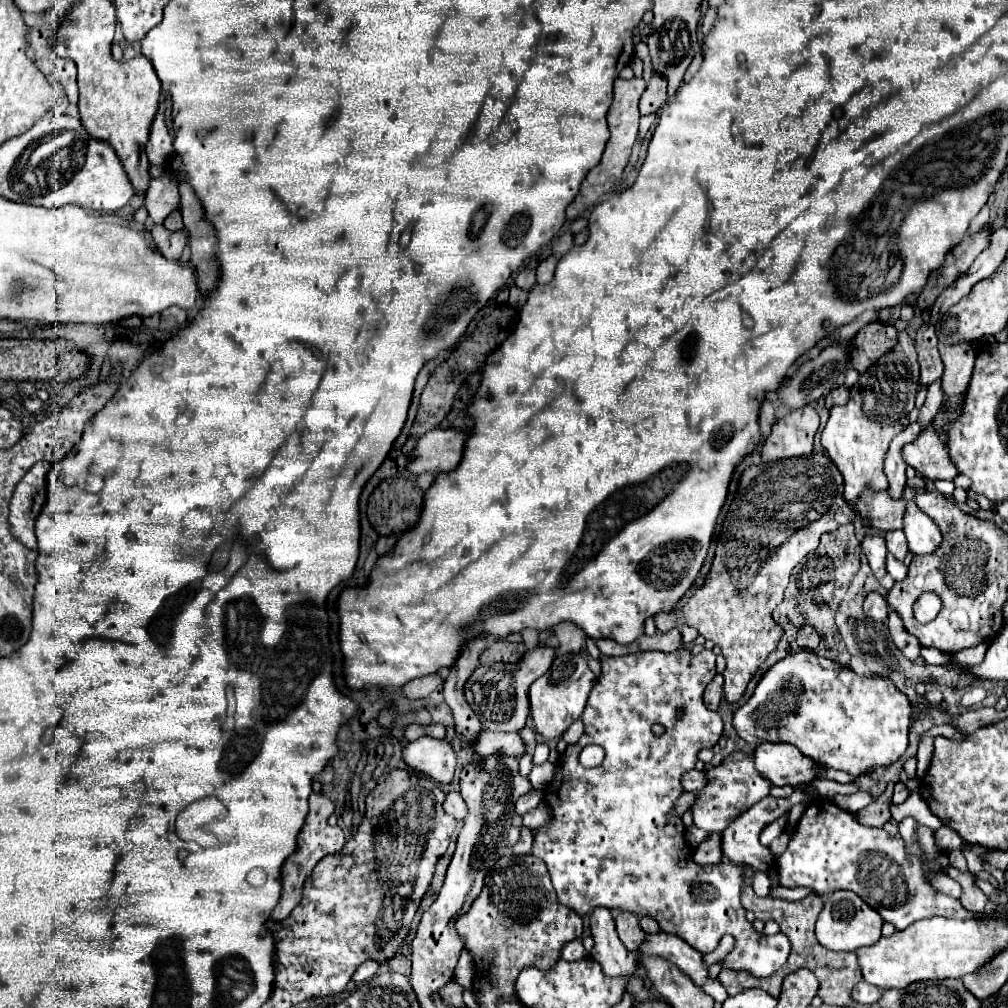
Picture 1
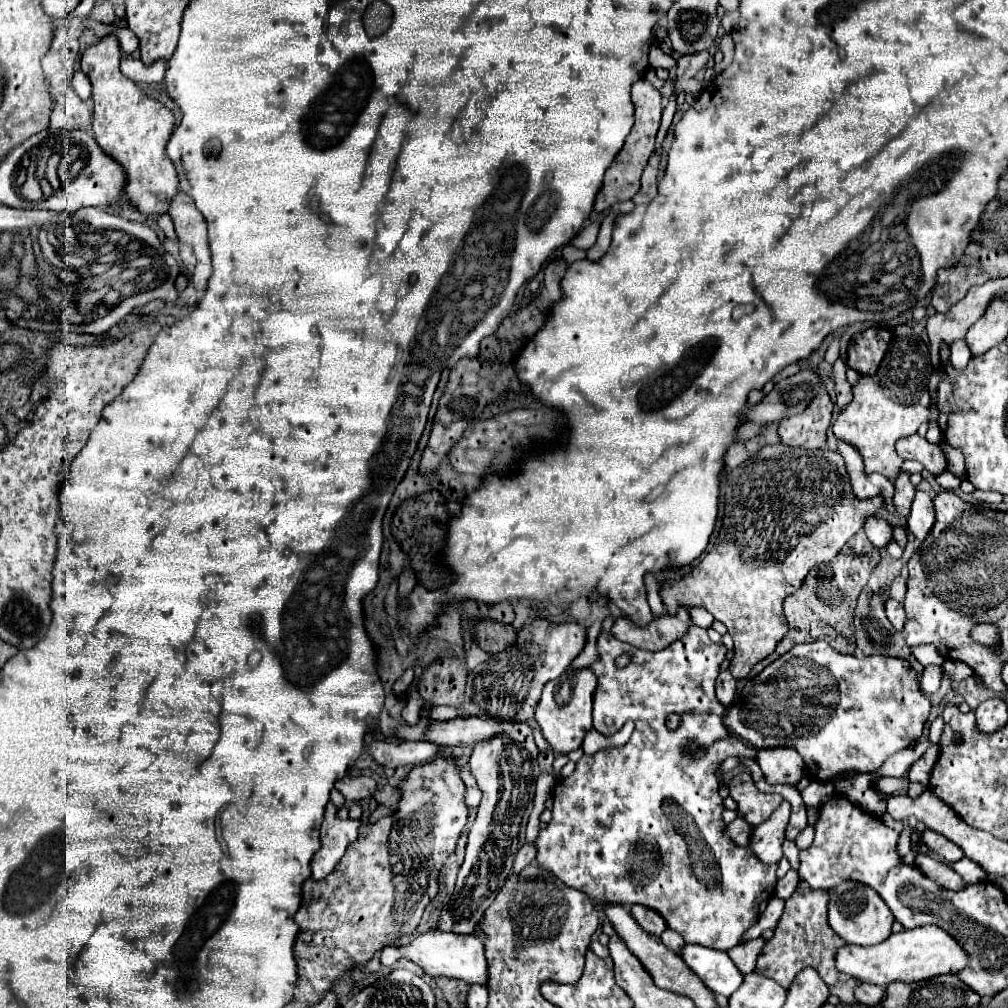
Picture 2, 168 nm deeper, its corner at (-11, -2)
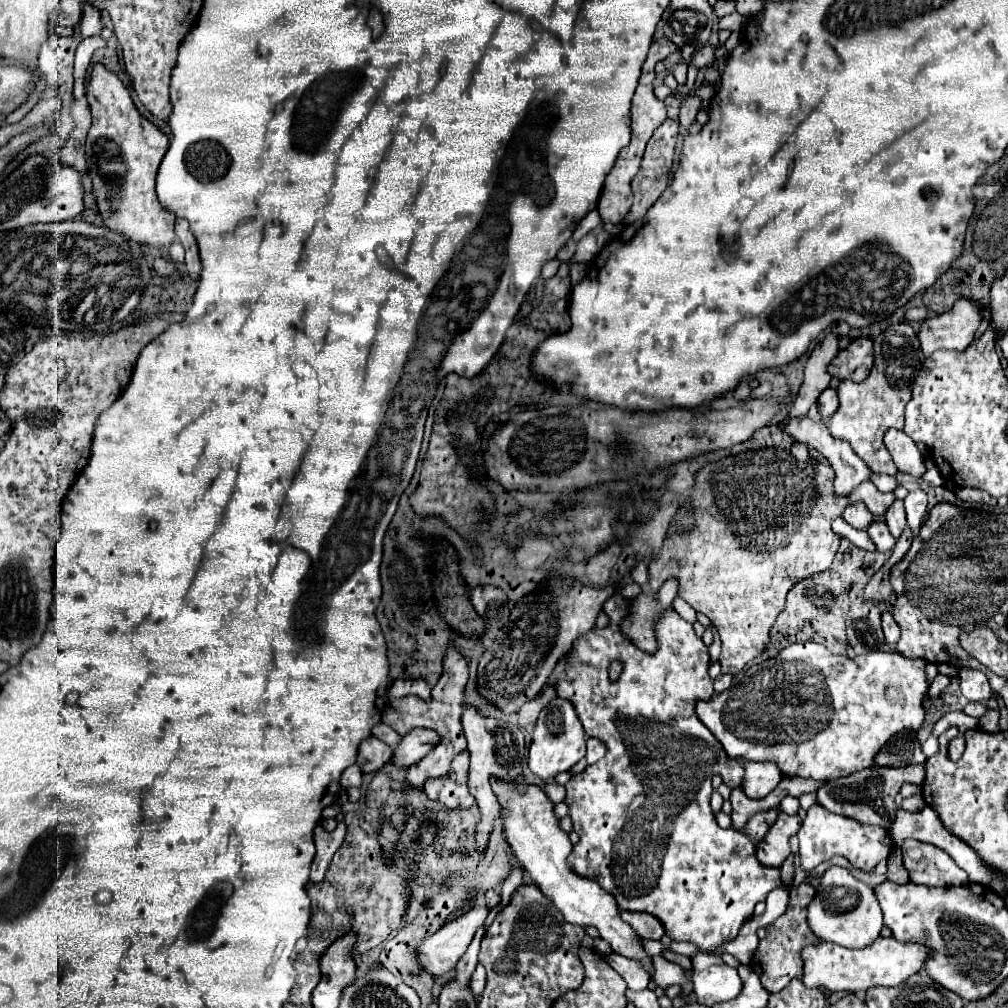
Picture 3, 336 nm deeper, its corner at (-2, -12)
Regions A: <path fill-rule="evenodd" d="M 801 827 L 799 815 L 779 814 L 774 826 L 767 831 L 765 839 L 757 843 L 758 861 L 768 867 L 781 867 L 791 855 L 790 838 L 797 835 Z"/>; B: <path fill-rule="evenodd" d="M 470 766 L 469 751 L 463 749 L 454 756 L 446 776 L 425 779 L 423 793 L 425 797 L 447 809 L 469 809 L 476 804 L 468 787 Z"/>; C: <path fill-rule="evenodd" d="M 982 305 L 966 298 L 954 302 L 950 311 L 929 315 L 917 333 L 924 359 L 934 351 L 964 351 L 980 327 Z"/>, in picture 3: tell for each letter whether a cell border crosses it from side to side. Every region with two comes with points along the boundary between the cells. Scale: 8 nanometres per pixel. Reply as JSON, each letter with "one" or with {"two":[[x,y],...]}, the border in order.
{"A":"one","B":"one","C":"one"}

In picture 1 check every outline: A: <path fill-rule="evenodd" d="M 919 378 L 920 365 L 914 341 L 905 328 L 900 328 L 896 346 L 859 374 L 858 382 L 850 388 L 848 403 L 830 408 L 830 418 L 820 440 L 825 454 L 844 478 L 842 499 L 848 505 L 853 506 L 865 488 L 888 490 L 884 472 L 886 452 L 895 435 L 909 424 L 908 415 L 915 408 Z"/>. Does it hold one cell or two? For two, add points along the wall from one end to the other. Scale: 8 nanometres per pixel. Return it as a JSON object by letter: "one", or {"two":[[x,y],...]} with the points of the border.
{"A":"one"}

